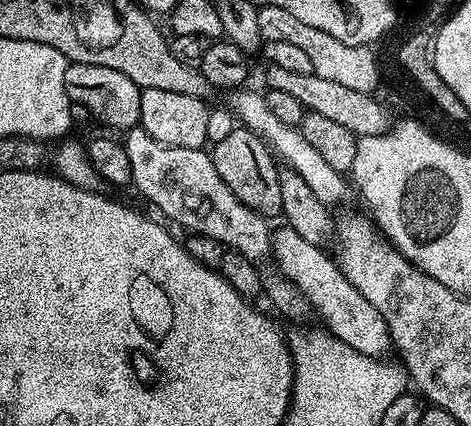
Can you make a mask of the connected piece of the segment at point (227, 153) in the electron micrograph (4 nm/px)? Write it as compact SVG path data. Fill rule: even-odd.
M244 126L234 127L233 132L227 134L227 138L223 138L223 142L212 145L211 155L215 162L215 170L219 172L219 178L223 178L231 194L235 194L235 198L243 202L243 206L247 206L252 212L257 212L266 218L281 216L277 178L279 170L270 149L260 136L250 132Z

